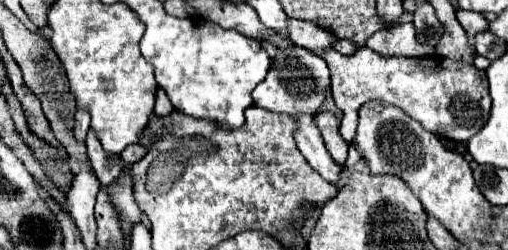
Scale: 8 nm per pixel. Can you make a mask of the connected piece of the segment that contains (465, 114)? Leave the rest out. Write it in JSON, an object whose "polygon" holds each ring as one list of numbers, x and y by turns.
{"polygon":[[358,48,352,56,344,56,336,50,320,54,332,74,332,96,336,106,344,112,340,122,340,134,346,142,352,142,358,126,358,110,364,102,382,100,384,104,398,106,408,116,418,120,428,132,444,136,456,142,468,142,476,132,484,128,490,116,490,92,486,72,466,62,454,62,450,58,404,58,404,56,380,56,370,48]]}

